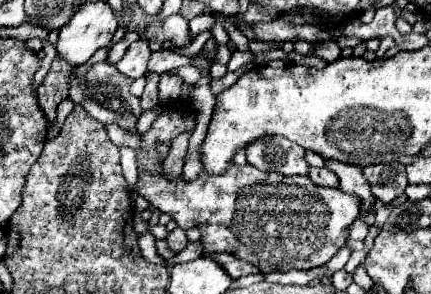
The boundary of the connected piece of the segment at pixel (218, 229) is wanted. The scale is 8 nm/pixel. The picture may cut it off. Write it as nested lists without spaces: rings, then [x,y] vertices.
[[[166,105],[166,107],[162,109],[162,113],[158,115],[158,119],[152,123],[152,127],[150,127],[146,133],[140,135],[140,141],[142,141],[142,143],[140,143],[140,147],[136,149],[136,161],[138,161],[138,183],[136,183],[136,193],[138,193],[140,197],[148,199],[148,201],[152,203],[152,207],[156,207],[158,211],[168,213],[168,215],[176,221],[176,225],[178,225],[180,229],[198,227],[200,233],[202,233],[202,235],[200,235],[200,243],[202,243],[202,247],[204,247],[204,255],[232,253],[232,255],[236,255],[236,257],[240,257],[240,259],[244,259],[244,261],[248,261],[248,263],[252,263],[252,265],[256,265],[256,267],[260,267],[260,269],[268,269],[268,271],[262,271],[262,273],[272,273],[272,271],[288,271],[288,269],[312,269],[312,267],[322,267],[322,265],[326,265],[326,263],[336,255],[336,251],[338,251],[340,247],[346,245],[350,225],[362,215],[360,197],[356,197],[356,195],[352,195],[352,193],[344,193],[344,191],[340,191],[340,189],[318,187],[318,185],[314,185],[308,177],[296,177],[296,175],[294,175],[294,177],[284,177],[284,175],[278,175],[278,173],[264,173],[264,171],[260,171],[260,169],[256,169],[256,167],[252,167],[252,165],[242,165],[242,167],[240,167],[240,165],[234,165],[234,163],[232,163],[232,167],[228,167],[228,171],[224,171],[224,175],[208,175],[206,171],[200,171],[200,175],[198,175],[196,179],[192,179],[192,181],[184,181],[181,176],[168,177],[168,173],[165,173],[163,164],[160,162],[158,149],[156,149],[158,143],[170,145],[174,137],[178,137],[180,133],[192,133],[194,127],[196,127],[196,111],[190,109],[188,105]]]

